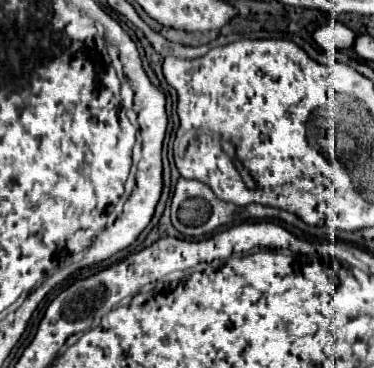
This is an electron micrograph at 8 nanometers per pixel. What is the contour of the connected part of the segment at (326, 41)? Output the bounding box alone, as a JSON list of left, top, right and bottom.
[312,21,356,51]

